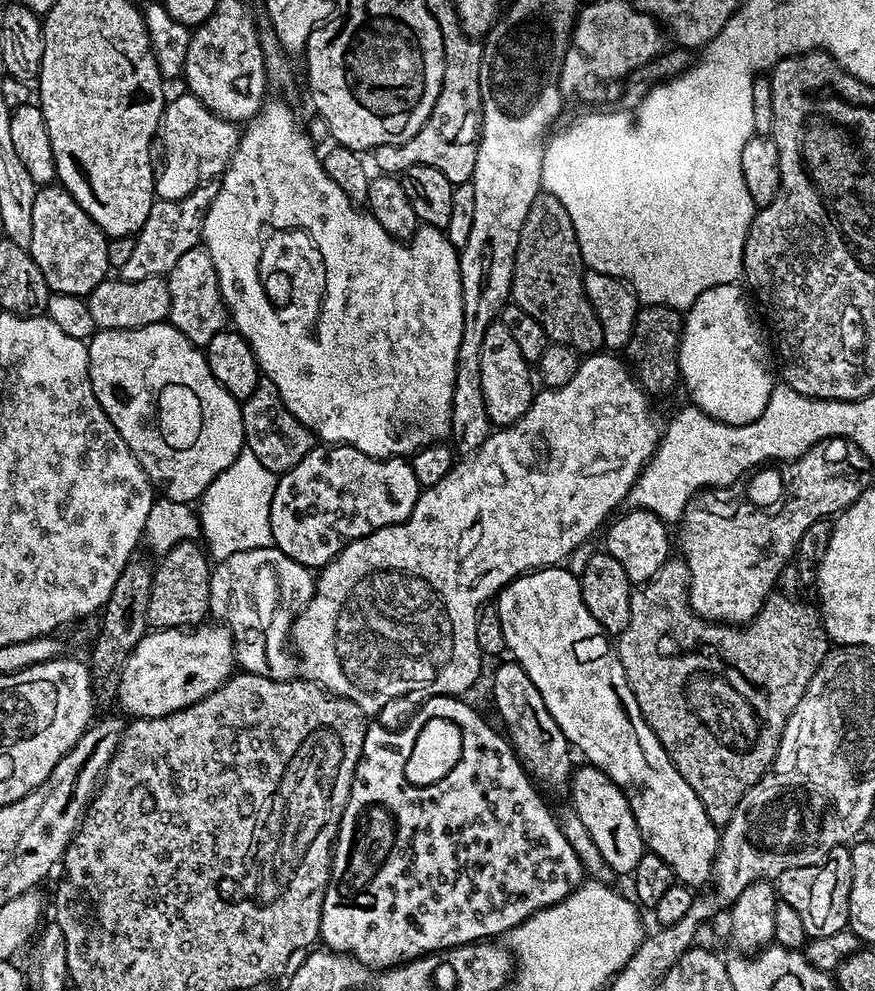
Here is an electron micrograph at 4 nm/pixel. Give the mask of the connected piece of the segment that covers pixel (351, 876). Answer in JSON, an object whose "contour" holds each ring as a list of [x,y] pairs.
{"contour":[[[430,696],[423,701],[425,704],[409,718],[404,724],[401,732],[391,732],[388,728],[383,728],[380,724],[369,723],[364,729],[364,741],[362,742],[362,754],[356,763],[354,770],[354,778],[350,786],[350,794],[348,801],[344,807],[344,813],[340,819],[340,828],[336,832],[334,841],[334,851],[332,853],[332,872],[328,876],[328,885],[326,886],[326,894],[322,902],[322,918],[320,919],[320,935],[319,939],[324,940],[323,947],[333,952],[344,952],[348,956],[352,956],[358,962],[362,962],[370,970],[383,970],[386,968],[395,968],[398,964],[405,964],[407,960],[417,960],[419,956],[430,952],[444,952],[447,948],[457,948],[463,944],[475,944],[477,942],[487,941],[489,938],[500,938],[511,930],[514,926],[518,926],[526,918],[530,918],[534,912],[548,908],[551,904],[562,902],[575,889],[580,887],[585,879],[586,873],[582,862],[578,858],[578,854],[574,854],[574,846],[570,846],[570,842],[566,842],[566,834],[562,834],[559,819],[544,805],[544,800],[539,796],[537,785],[531,776],[524,770],[523,764],[520,763],[515,752],[512,751],[512,745],[503,735],[500,736],[464,701],[464,698],[454,696]]]}

